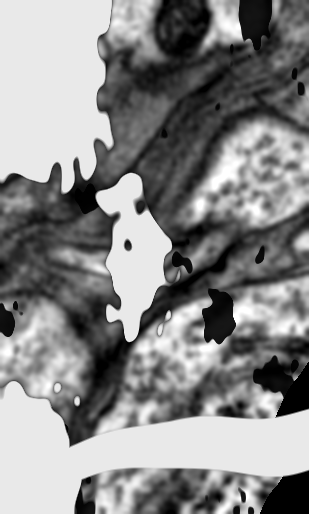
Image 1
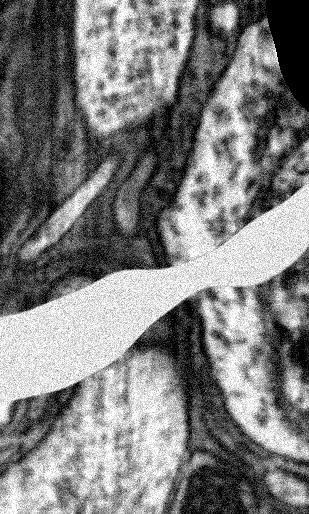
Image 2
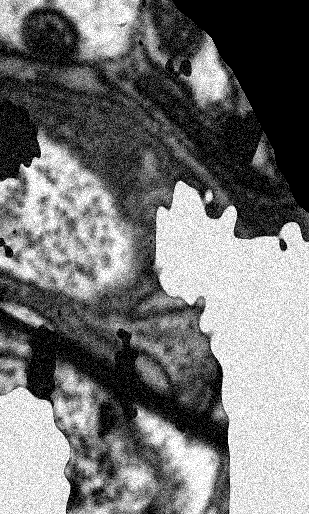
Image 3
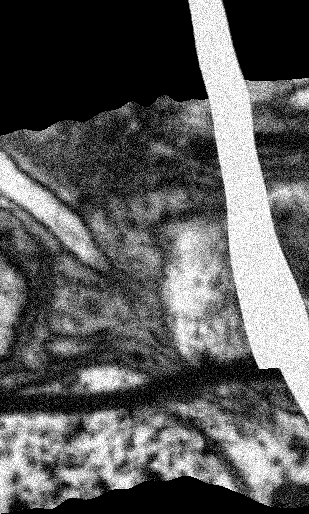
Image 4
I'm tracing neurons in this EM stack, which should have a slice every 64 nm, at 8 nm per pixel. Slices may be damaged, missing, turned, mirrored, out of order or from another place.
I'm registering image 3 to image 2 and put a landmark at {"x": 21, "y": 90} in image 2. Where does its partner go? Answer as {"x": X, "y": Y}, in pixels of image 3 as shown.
{"x": 132, "y": 141}

